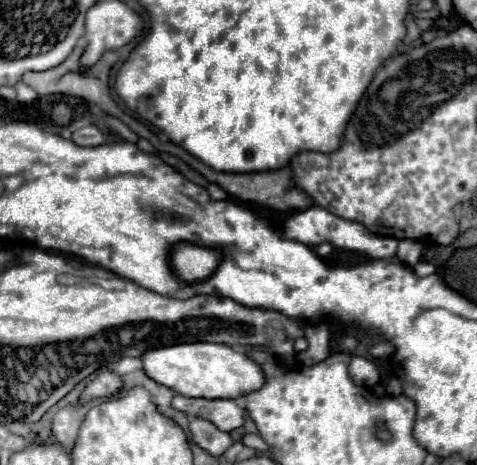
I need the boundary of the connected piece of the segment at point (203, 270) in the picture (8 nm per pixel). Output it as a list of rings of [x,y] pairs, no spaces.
[[[177,243],[169,251],[169,265],[181,267],[172,269],[183,282],[207,281],[221,265],[221,249],[209,249],[197,243]]]

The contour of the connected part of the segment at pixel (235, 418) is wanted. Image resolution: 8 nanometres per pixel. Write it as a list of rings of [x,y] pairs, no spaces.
[[[177,395],[173,407],[185,411],[189,417],[205,417],[213,421],[221,431],[233,431],[245,425],[245,409],[231,399],[191,399]]]

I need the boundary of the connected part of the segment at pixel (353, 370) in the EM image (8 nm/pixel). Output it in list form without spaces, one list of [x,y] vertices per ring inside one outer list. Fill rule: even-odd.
[[[353,357],[349,363],[349,375],[361,387],[375,387],[379,383],[377,367],[365,357]]]

